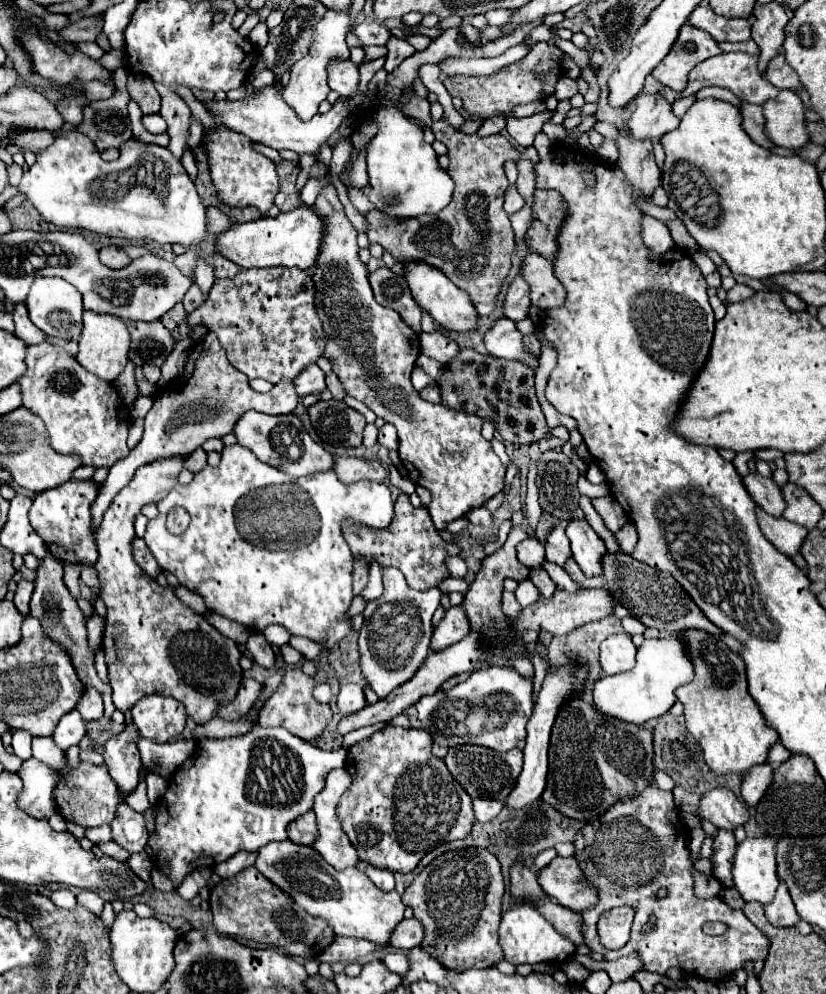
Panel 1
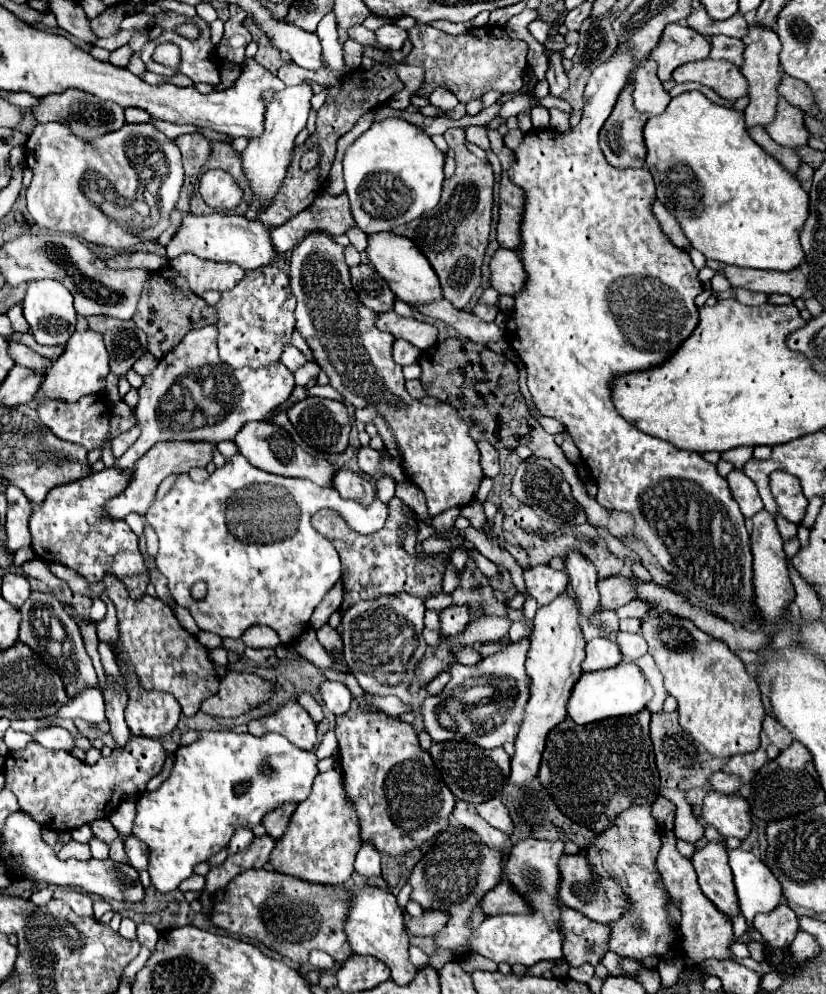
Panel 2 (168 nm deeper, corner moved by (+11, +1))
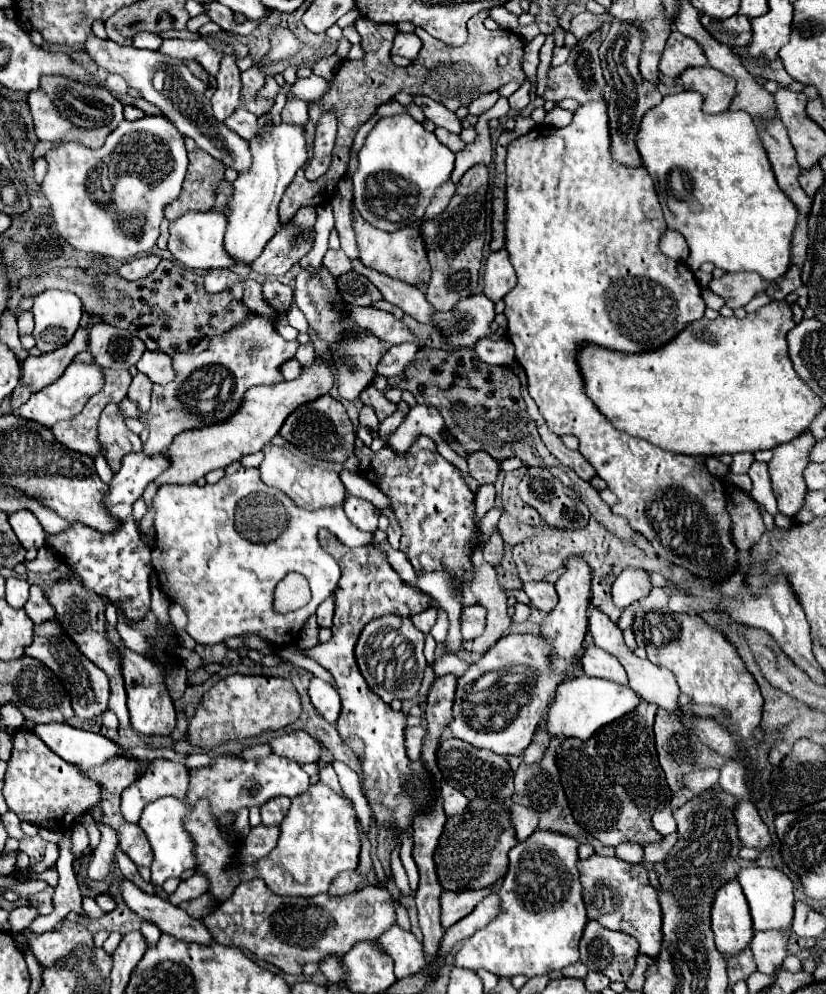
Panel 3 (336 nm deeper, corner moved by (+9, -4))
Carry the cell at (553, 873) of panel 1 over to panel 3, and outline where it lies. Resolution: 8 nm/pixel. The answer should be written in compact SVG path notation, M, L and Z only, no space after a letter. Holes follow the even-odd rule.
M591 855L585 861L577 863L581 885L583 885L583 903L587 905L587 917L599 921L599 925L627 933L637 939L639 953L649 957L659 957L661 939L663 939L663 913L657 901L655 889L649 885L647 869L641 865L631 865L617 857Z

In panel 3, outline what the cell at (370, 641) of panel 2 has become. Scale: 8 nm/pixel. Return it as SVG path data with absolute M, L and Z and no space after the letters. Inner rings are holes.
M383 615L375 621L369 621L355 645L355 659L359 665L361 675L365 677L369 689L379 695L385 703L391 703L393 699L407 701L413 699L421 687L423 671L425 671L425 655L423 655L423 639L425 635L411 625L411 617L399 617L395 615Z

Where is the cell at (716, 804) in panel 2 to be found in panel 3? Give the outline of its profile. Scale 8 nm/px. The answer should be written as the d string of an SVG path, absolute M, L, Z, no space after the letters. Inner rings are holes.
M751 801L737 803L735 807L735 823L737 823L737 833L739 841L747 847L753 849L765 849L771 843L767 825L761 821L755 805Z

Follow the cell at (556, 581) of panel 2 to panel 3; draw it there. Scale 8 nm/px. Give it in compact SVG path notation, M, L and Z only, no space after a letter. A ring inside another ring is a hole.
M529 581L523 585L523 591L529 595L531 605L539 611L551 611L557 605L557 593L549 581Z

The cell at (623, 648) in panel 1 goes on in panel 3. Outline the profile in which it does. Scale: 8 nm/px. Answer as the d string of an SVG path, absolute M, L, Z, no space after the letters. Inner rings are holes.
M589 645L581 657L581 665L585 675L591 677L601 677L601 679L611 679L615 683L627 683L627 673L623 665L607 651Z

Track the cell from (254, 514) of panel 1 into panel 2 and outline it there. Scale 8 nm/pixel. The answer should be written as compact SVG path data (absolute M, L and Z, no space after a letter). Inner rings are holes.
M237 454L227 460L223 468L217 468L209 480L197 484L187 474L181 474L165 498L155 500L145 518L159 538L157 568L169 580L169 592L173 600L191 610L201 630L213 632L221 638L239 638L249 626L271 626L283 644L295 642L309 624L315 606L341 578L341 564L333 544L313 530L311 516L323 508L337 512L349 528L359 534L373 534L383 528L387 518L387 506L375 498L369 508L341 500L335 488L321 488L309 480L281 478L251 466L245 456ZM203 580L207 584L207 596L199 602L191 598L191 586Z

